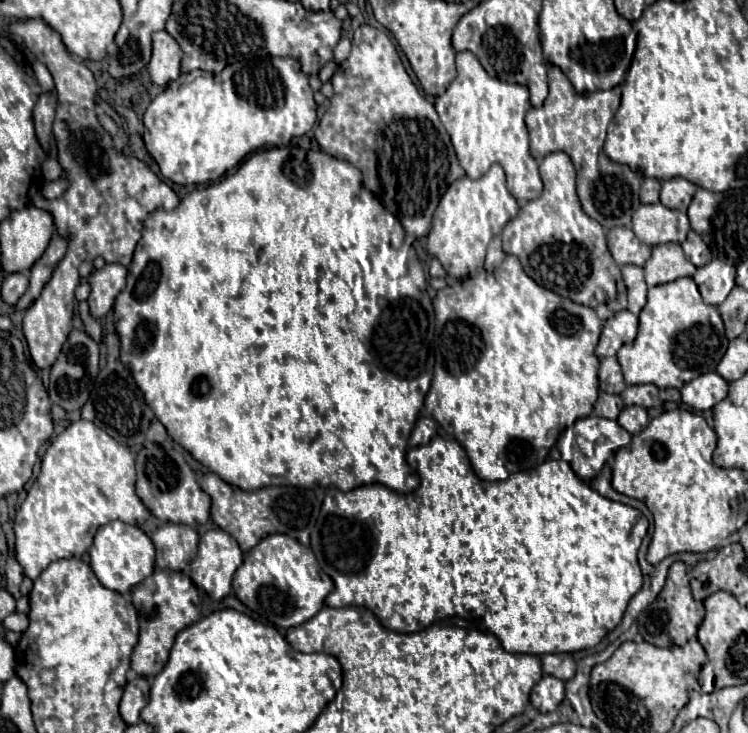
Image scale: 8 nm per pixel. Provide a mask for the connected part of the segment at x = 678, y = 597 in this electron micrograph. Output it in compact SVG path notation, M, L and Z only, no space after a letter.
M675 561L669 567L667 583L661 589L659 597L637 617L639 621L639 633L645 641L657 645L657 647L671 647L671 645L685 645L689 639L697 635L697 629L705 617L705 607L701 601L695 601L689 587L687 577L687 565L681 561Z

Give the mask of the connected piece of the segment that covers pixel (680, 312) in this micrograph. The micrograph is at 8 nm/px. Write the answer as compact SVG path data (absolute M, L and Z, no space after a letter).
M683 277L649 289L647 303L639 313L639 333L631 343L633 347L623 345L617 351L617 359L627 385L653 383L657 387L681 389L681 385L691 379L715 371L727 351L727 343L729 341L717 309L703 303L691 277Z

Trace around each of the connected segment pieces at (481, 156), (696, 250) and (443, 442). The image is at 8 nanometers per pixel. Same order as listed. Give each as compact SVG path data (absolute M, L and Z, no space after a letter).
M461 51L457 53L457 77L449 89L435 99L435 109L451 137L459 165L469 179L479 179L493 163L499 163L507 173L509 191L519 203L541 195L543 183L537 161L529 153L529 133L525 127L525 113L531 109L527 87L489 77L471 51Z
M689 231L687 233L687 239L681 243L685 255L689 257L689 261L695 265L695 267L703 267L711 261L711 251L709 247L703 243L703 239L695 233L695 231Z
M435 437L427 445L409 447L407 461L411 461L411 467L417 471L419 481L421 481L419 487L409 495L394 493L383 485L365 485L349 493L343 493L337 487L327 489L317 525L311 533L311 551L315 553L321 569L335 583L335 589L325 599L329 607L347 607L347 605L361 607L363 605L381 619L383 627L397 633L415 633L415 631L425 629L433 621L439 621L445 617L477 619L499 637L505 651L527 653L527 655L575 653L575 651L591 649L621 623L621 617L627 609L629 599L643 585L637 553L647 533L647 519L643 517L641 511L601 497L595 489L591 489L587 483L575 477L575 473L565 461L545 461L535 471L515 473L507 477L505 481L483 481L473 473L465 449L457 441L445 439L445 437Z

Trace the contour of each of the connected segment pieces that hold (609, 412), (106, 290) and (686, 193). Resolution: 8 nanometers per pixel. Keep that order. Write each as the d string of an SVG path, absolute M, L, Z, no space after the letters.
M599 393L599 399L595 403L595 409L593 413L599 415L599 417L605 417L605 419L617 419L617 415L621 413L623 409L623 401L619 395L609 395L609 393Z
M107 263L103 269L97 269L89 277L89 311L95 319L107 315L115 303L115 297L125 287L127 269L117 263Z
M669 179L663 183L663 189L661 189L661 203L665 207L671 207L671 209L677 209L677 211L687 211L693 195L695 195L697 187L687 181L687 179Z

